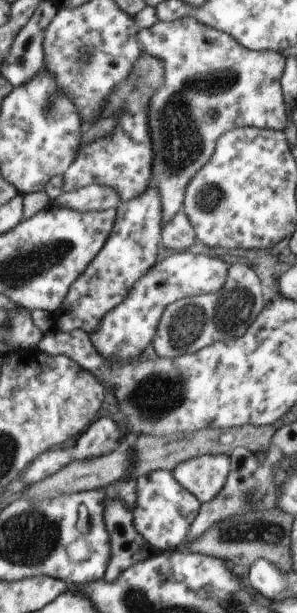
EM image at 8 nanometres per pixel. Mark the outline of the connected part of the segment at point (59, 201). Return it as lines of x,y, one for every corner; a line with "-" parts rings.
92,183
82,187
81,189
76,189
75,191
62,193
57,199
50,200
49,206
70,207
71,209
76,209
77,211
87,211
111,208
116,209
120,202
121,196
118,194
118,191
114,187

